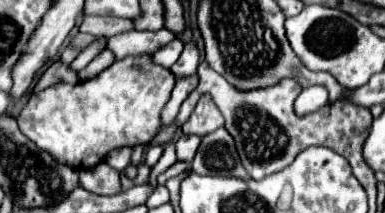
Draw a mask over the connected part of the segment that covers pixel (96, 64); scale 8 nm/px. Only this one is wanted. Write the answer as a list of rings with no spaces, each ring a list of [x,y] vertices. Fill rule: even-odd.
[[[105,48],[101,54],[97,54],[83,70],[79,70],[79,80],[89,80],[91,76],[97,76],[99,72],[103,72],[105,68],[109,68],[115,62],[115,54]]]

